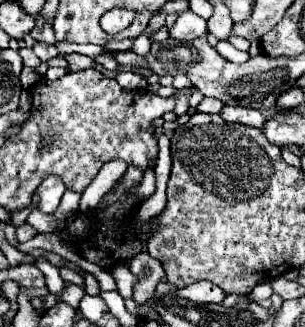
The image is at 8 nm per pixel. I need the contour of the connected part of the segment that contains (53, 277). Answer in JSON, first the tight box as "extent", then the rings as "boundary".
{"extent":[35,256,65,302],"boundary":[[[45,256],[43,258],[37,258],[35,260],[35,264],[37,264],[37,268],[45,274],[45,282],[47,282],[47,288],[49,290],[53,290],[53,294],[57,296],[57,302],[61,302],[61,292],[63,292],[63,286],[65,286],[65,282],[61,280],[61,276],[59,276],[59,268],[55,268]]]}

